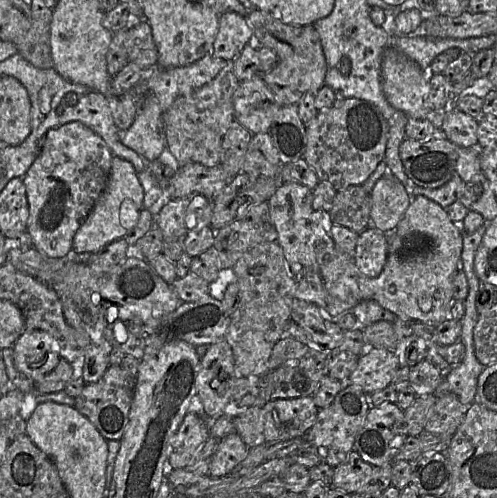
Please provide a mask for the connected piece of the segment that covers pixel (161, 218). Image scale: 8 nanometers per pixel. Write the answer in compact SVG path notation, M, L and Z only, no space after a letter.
M190 194L178 199L167 199L155 217L164 241L180 241L192 231L211 227L212 199L201 194Z

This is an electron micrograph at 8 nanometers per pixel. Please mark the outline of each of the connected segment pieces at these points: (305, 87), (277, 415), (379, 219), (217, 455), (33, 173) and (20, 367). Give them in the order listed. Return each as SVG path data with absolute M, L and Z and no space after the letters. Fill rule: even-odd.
M254 8L247 21L253 29L254 41L275 51L277 65L265 74L263 80L274 94L278 105L297 104L306 92L317 93L324 85L328 70L319 34L312 25L288 25L270 14Z
M312 396L262 402L261 409L264 442L305 436L319 411Z
M385 173L370 192L371 225L391 234L410 205L411 197L403 183Z
M232 433L221 440L210 459L209 475L220 478L228 475L247 456L250 447L246 445L242 437Z
M70 122L64 124L59 127L55 127L50 129L44 137L43 143L41 145L38 156L35 161L27 171L27 173L23 176L23 183L26 188L26 194L28 199L29 206L29 217L27 222L27 232L30 234L33 240L34 248L36 248L43 255L50 258L64 258L70 252L72 252L72 244L73 238L77 230L80 228L82 223L85 221L92 208L94 207L96 201L104 191L107 181L109 178L110 168L111 168L111 160L113 154L106 143L102 140L102 138L97 135L94 131L88 128L86 125L81 122Z
M24 330L12 348L15 368L34 383L52 372L61 360L57 341L43 330Z

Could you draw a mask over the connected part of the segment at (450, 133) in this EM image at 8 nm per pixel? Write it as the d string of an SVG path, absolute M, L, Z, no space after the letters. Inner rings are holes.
M458 109L446 113L440 133L458 147L478 147L478 119Z

